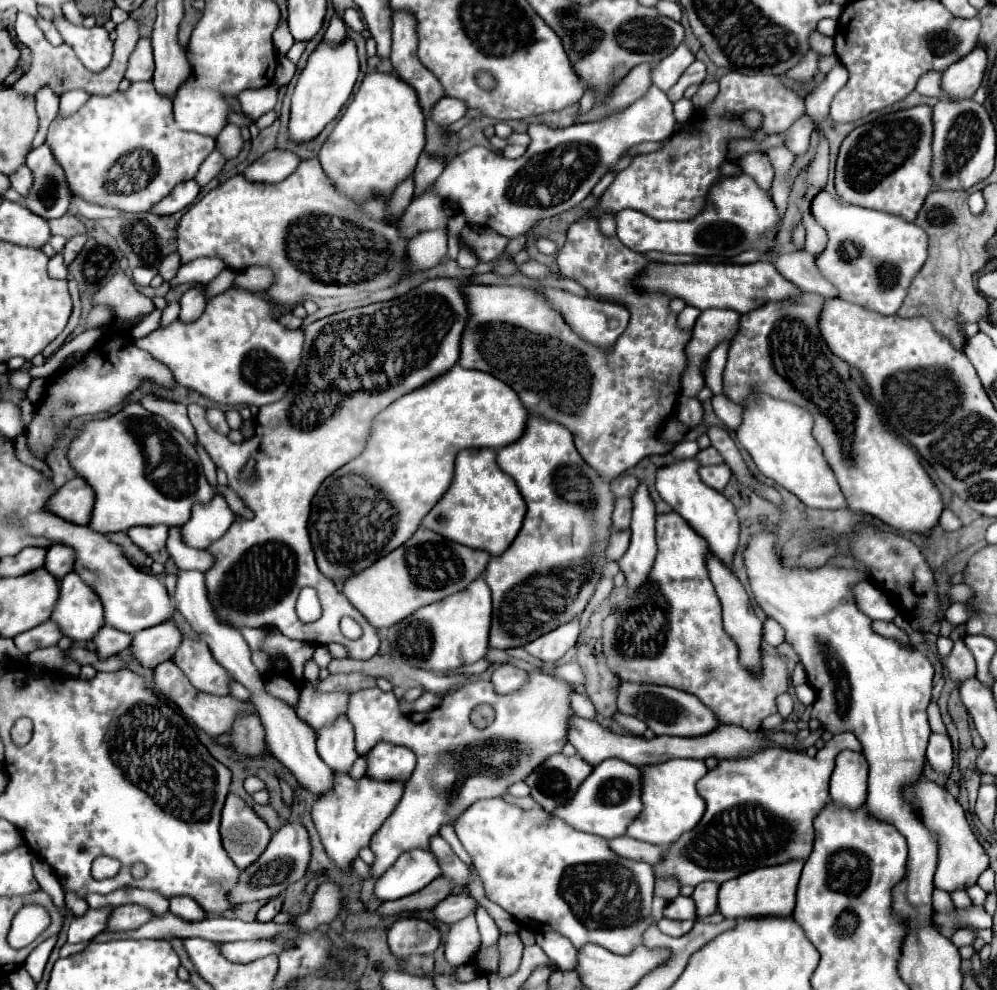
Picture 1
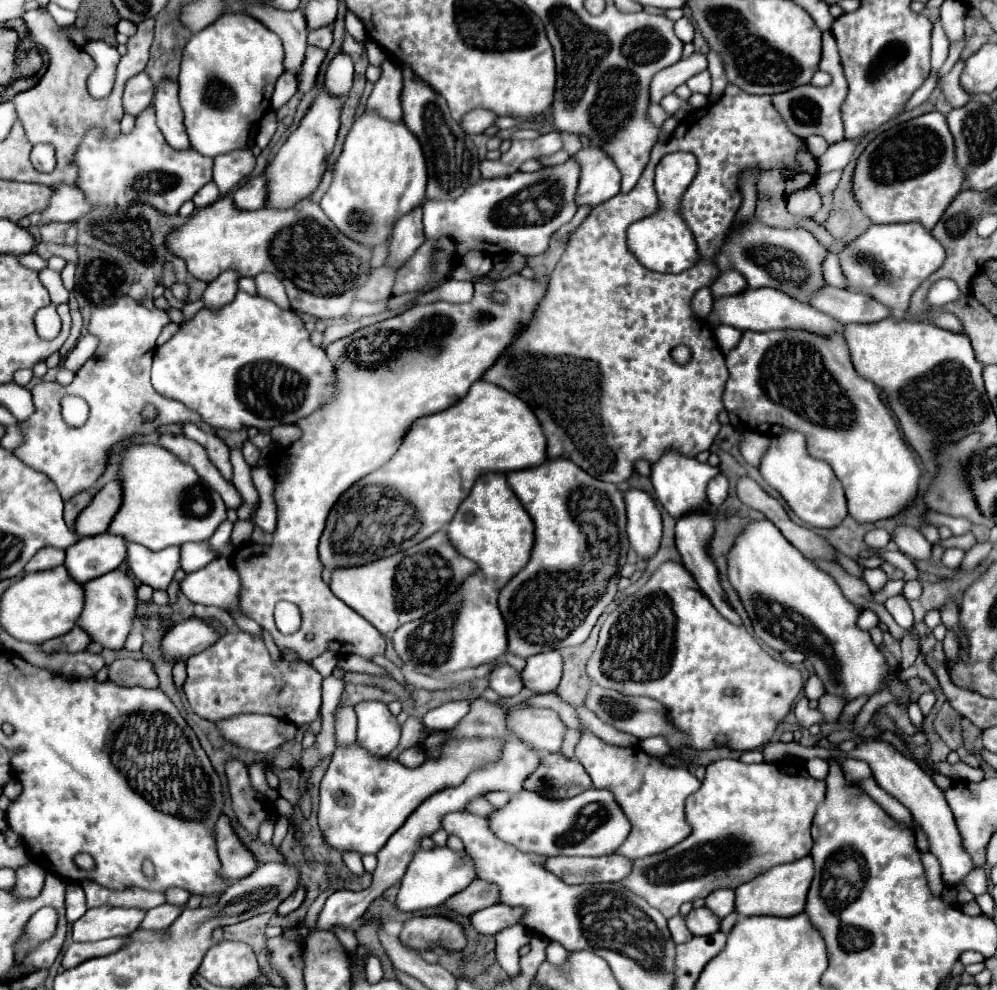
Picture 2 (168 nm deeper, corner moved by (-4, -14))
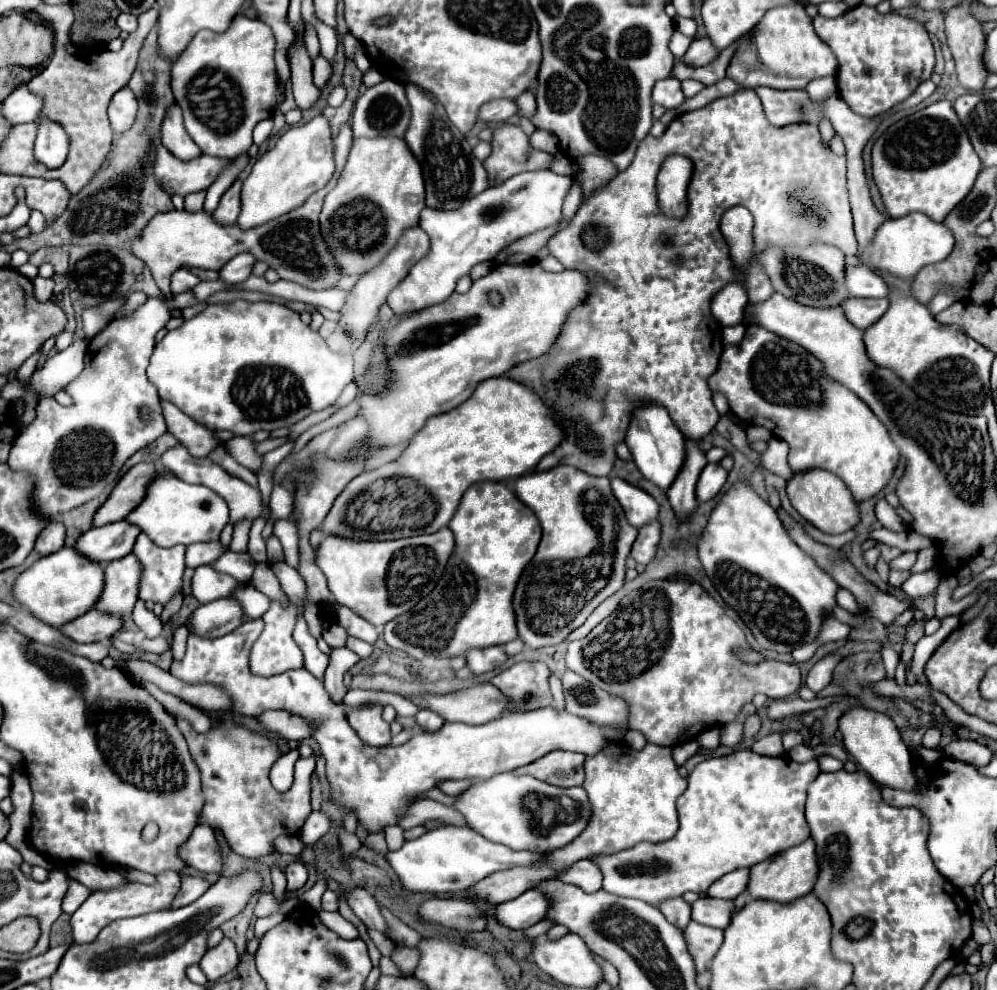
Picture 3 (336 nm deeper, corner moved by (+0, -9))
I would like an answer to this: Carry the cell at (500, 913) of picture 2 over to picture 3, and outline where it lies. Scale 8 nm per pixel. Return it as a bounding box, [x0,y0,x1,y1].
[498,889,552,929]

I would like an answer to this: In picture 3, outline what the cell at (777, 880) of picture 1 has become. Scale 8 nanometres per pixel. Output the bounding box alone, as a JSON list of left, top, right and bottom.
[748,837,818,903]

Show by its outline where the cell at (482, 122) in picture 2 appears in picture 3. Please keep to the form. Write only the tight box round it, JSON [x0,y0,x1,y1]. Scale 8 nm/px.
[478,99,518,123]

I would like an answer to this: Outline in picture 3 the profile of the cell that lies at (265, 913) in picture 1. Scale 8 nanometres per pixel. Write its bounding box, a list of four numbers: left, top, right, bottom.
[286,861,308,891]

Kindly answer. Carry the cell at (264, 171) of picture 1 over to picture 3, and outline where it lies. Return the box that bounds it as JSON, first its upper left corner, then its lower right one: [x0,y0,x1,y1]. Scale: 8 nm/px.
[212,179,242,225]

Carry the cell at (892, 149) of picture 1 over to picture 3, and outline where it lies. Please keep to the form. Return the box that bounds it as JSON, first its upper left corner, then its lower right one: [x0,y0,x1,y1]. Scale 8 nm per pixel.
[872,101,980,221]

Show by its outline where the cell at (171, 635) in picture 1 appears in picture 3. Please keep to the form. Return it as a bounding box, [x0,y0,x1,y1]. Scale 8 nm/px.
[192,599,244,637]

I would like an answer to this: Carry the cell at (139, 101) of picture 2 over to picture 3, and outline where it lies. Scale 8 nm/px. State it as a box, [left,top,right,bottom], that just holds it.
[108,87,138,135]

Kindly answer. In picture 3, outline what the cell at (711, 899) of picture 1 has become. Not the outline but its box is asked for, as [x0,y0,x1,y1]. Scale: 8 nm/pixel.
[708,867,750,899]

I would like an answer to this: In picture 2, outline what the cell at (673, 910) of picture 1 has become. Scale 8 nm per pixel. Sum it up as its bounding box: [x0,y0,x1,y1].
[686,906,718,936]

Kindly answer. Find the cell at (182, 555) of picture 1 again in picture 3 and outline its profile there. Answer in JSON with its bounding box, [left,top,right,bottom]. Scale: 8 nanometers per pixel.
[192,565,236,603]

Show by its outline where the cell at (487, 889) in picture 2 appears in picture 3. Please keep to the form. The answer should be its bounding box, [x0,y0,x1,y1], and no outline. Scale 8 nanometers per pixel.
[472,743,686,903]

